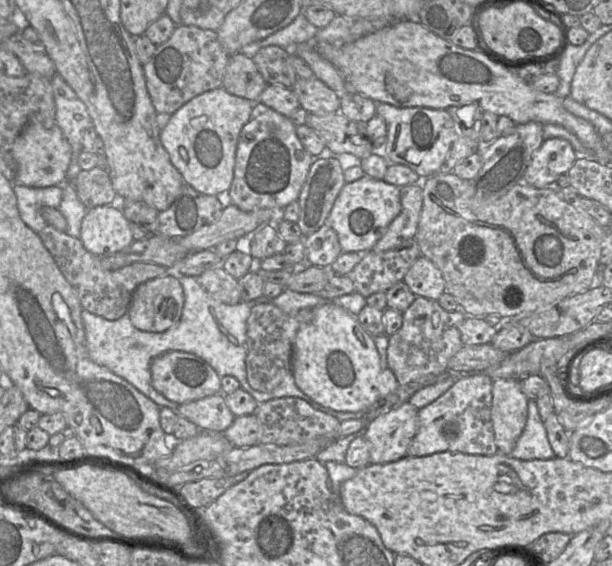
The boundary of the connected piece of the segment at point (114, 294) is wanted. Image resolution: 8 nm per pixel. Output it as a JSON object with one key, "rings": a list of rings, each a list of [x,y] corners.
{"rings":[[[46,225],[38,235],[62,275],[75,289],[82,308],[107,320],[117,320],[128,313],[133,292],[140,284],[170,273],[171,270],[146,262],[106,270],[100,265],[100,256],[86,250],[79,238],[69,236],[51,225]]]}

